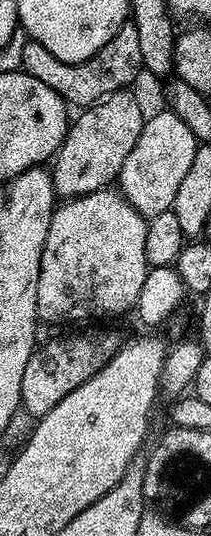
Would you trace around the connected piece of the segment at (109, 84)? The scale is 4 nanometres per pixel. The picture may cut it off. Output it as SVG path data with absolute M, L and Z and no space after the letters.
M130 21L123 23L121 29L113 33L113 41L109 41L109 45L105 45L84 63L62 63L53 57L53 53L49 53L49 49L45 49L45 45L28 41L21 53L21 67L29 77L37 77L41 85L49 85L49 89L53 89L53 93L57 93L72 108L89 107L107 95L116 95L119 91L130 88L130 83L141 75L143 62L137 25Z

